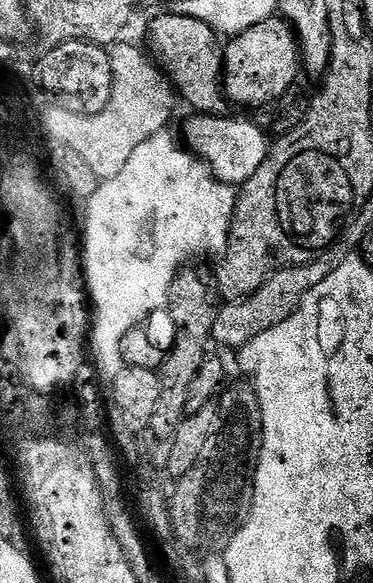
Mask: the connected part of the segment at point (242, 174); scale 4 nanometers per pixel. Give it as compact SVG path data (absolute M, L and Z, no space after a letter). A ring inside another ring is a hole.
M204 114L190 115L185 124L183 140L196 155L200 156L209 165L214 176L222 184L240 186L263 166L271 147L271 140L265 137L265 132L257 124L249 120L228 120L225 114L207 116Z

